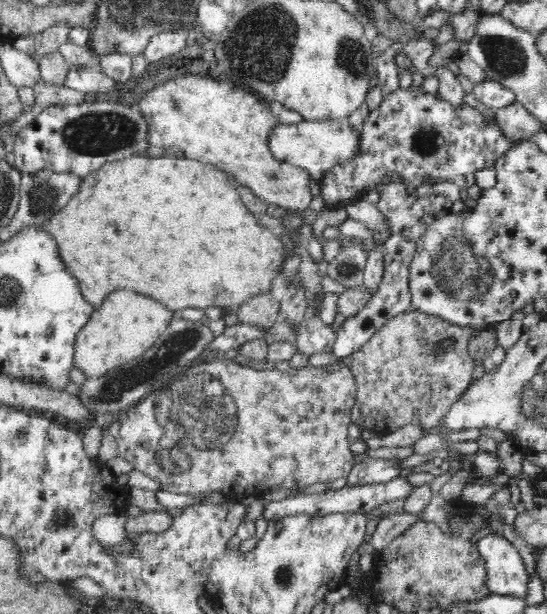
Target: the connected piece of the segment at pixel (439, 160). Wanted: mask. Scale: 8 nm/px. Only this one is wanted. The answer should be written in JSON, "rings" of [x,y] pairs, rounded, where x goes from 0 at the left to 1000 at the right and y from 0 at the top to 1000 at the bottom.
{"rings":[[[759,138],[704,155],[693,176],[676,181],[660,208],[662,251],[612,270],[585,293],[587,319],[600,329],[600,337],[629,337],[649,324],[660,324],[675,311],[689,308],[689,298],[711,280],[728,283],[744,301],[768,303],[795,293],[830,296],[835,303],[857,308],[872,279],[901,274],[914,254],[940,236],[920,223],[901,194],[890,194],[870,176],[824,173],[799,151],[779,151]]]}

